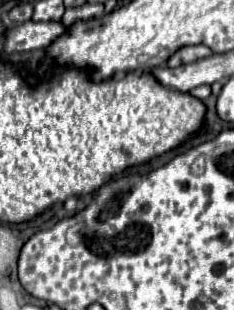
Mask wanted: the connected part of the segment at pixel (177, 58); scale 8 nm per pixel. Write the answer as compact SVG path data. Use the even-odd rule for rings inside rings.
M185 46L185 48L177 50L177 52L169 58L167 66L169 66L169 68L175 68L175 66L189 64L199 59L208 57L211 54L212 50L207 46Z

